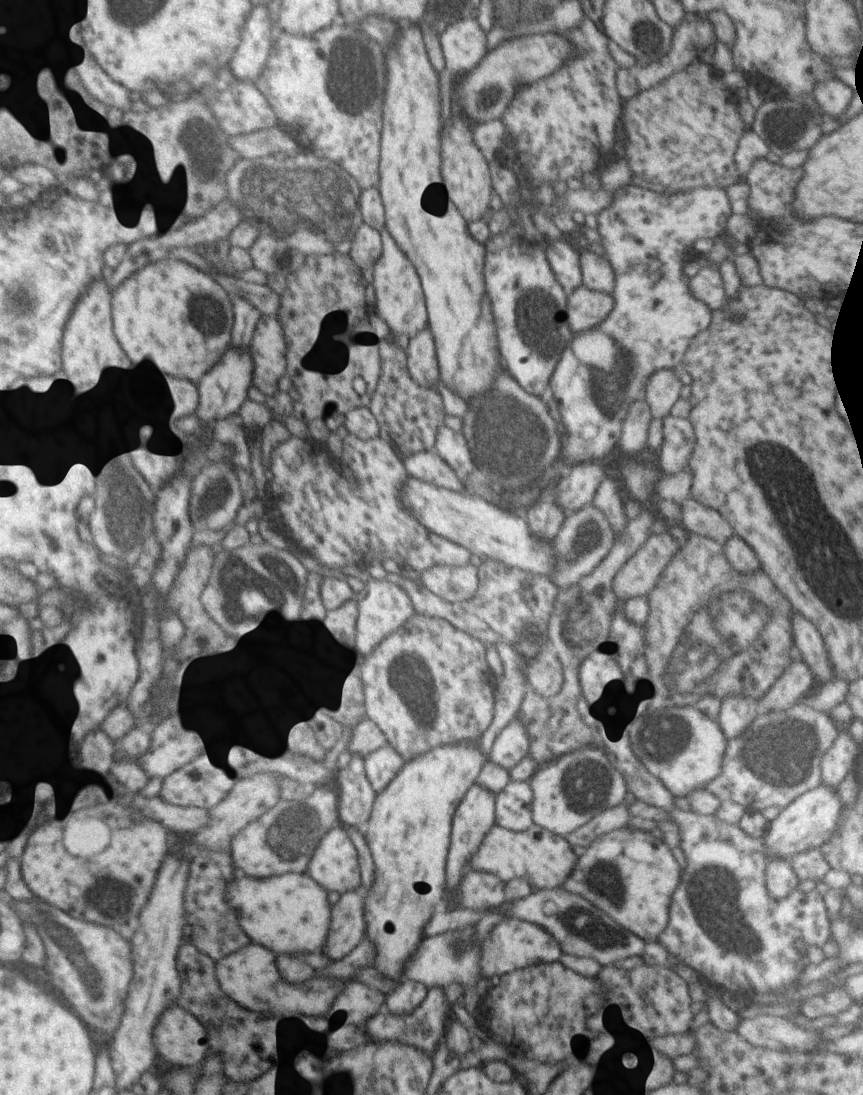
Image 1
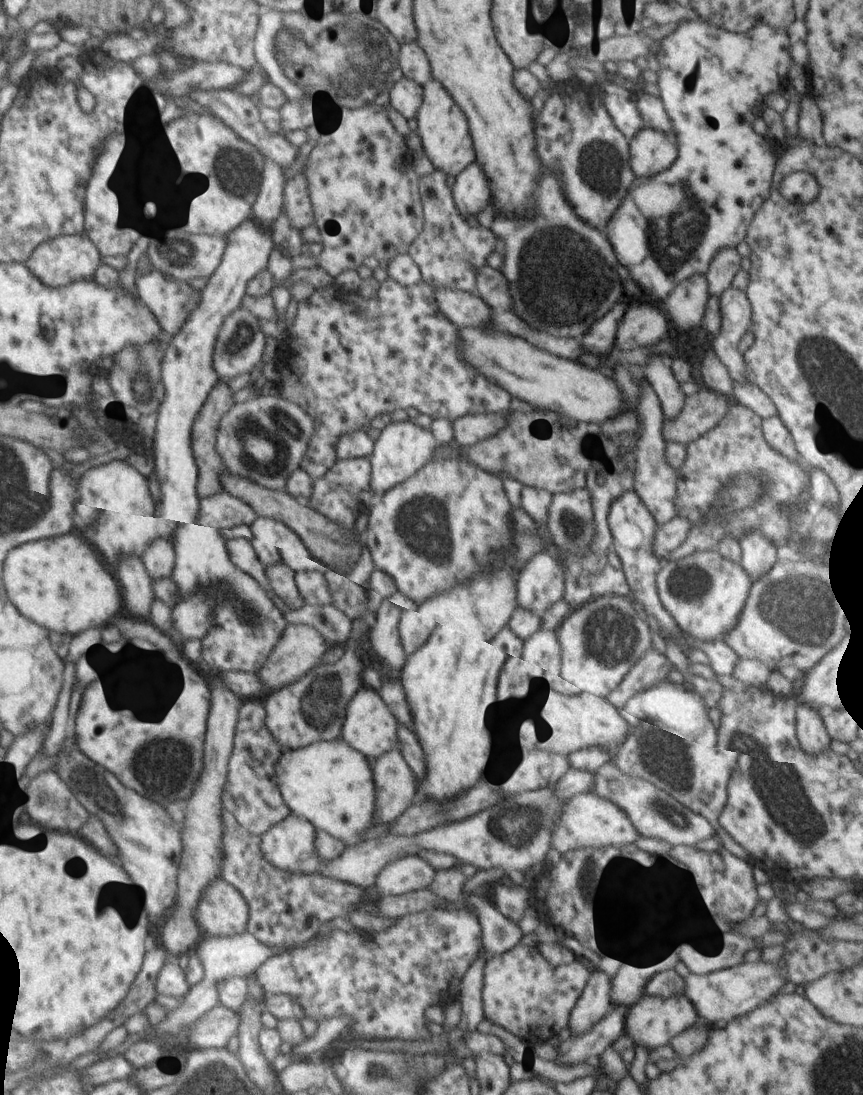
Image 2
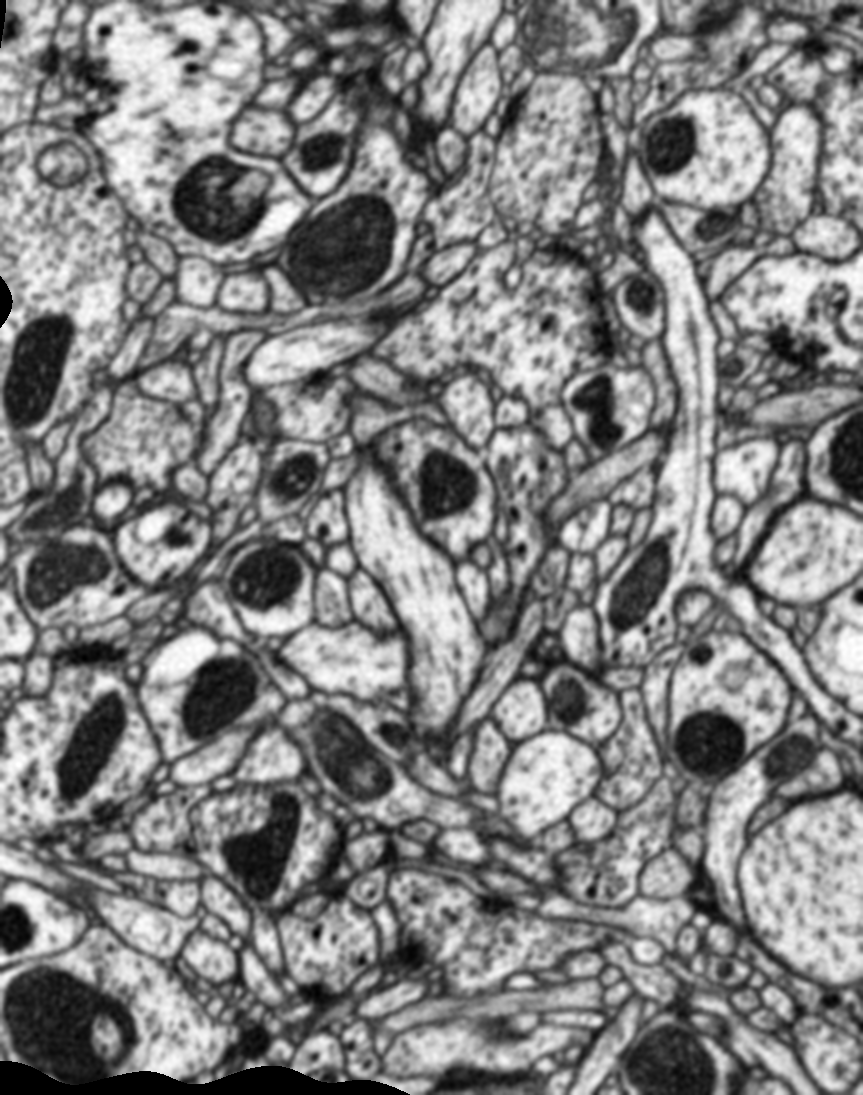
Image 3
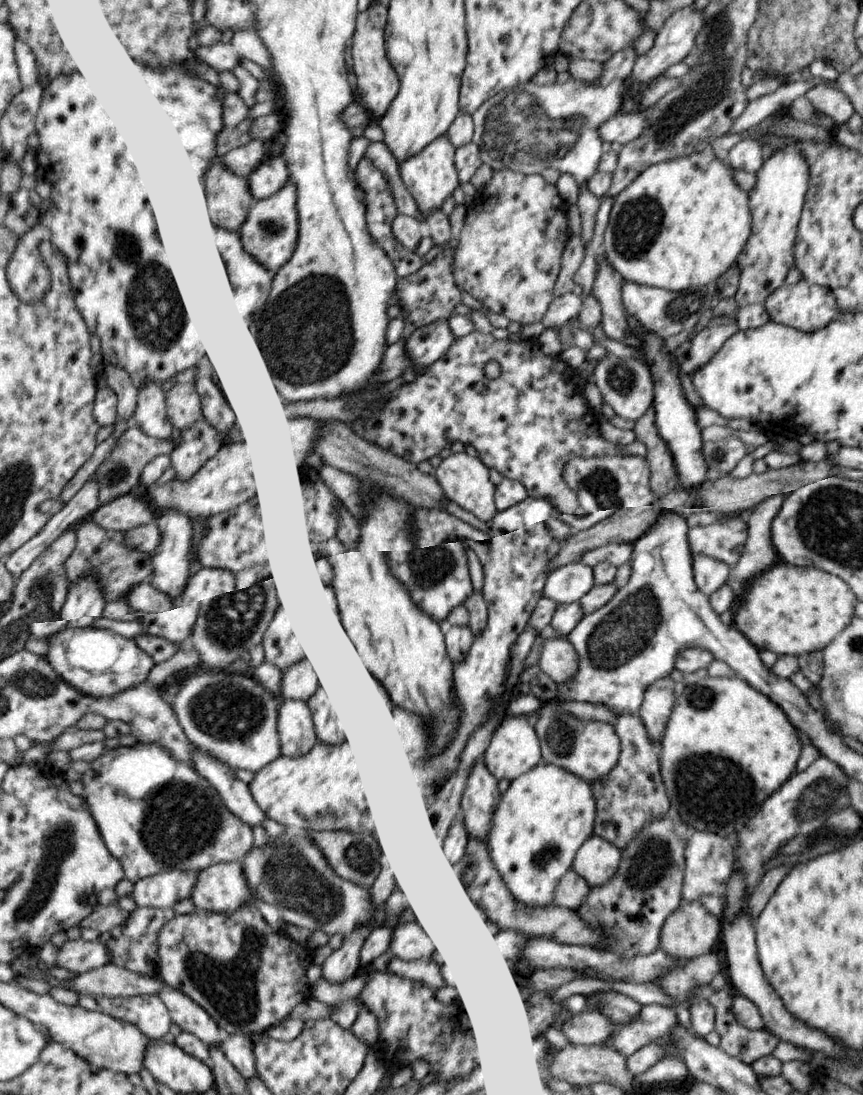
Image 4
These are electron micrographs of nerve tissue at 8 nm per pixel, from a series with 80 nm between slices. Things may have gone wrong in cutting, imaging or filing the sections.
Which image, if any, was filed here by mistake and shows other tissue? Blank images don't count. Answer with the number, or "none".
none

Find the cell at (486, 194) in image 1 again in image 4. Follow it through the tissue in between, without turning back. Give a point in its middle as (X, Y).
(377, 83)

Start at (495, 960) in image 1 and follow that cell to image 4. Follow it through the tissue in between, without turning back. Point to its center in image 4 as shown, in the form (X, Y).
(224, 888)

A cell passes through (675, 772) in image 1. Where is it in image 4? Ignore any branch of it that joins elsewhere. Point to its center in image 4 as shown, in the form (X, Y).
(98, 662)

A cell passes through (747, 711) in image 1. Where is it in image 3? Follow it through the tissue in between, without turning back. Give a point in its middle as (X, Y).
(110, 501)

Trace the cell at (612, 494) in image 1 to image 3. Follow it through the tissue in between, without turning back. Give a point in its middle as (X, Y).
(205, 371)

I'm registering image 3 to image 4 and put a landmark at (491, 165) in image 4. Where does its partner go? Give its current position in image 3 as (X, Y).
(536, 67)

